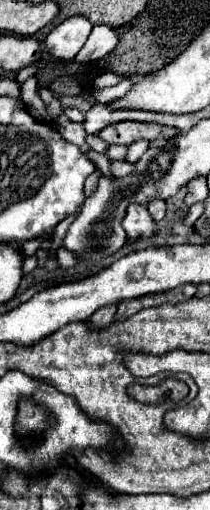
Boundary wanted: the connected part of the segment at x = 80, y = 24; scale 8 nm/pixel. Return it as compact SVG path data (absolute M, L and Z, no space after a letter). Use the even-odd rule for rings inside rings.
M69 17L63 23L59 23L45 39L47 51L55 59L75 59L75 55L81 51L85 45L89 33L91 33L91 23L85 17Z

